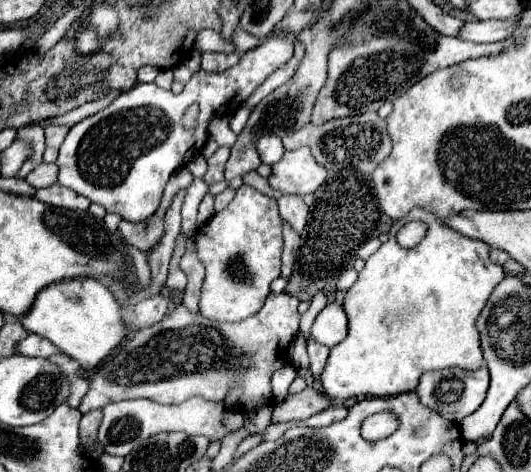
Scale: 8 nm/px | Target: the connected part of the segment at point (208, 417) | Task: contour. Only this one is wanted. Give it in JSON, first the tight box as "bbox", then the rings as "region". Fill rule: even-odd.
{"bbox":[98,398,228,456],"region":[[[138,398],[138,400],[120,400],[104,406],[104,418],[102,426],[98,430],[98,440],[104,446],[108,454],[114,456],[126,456],[134,446],[142,444],[146,438],[160,434],[160,432],[176,432],[182,430],[190,436],[204,434],[210,440],[222,440],[228,430],[220,424],[224,414],[224,404],[220,402],[208,402],[204,398],[190,398],[178,406],[162,406],[154,400]]]}

